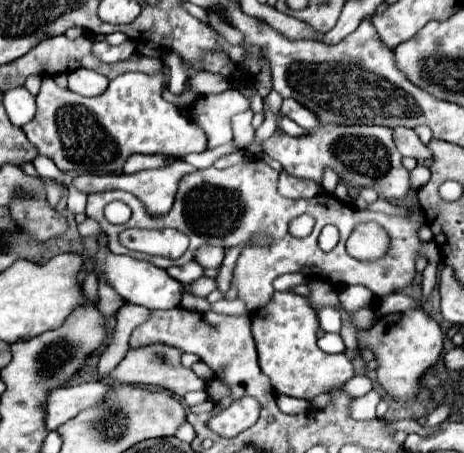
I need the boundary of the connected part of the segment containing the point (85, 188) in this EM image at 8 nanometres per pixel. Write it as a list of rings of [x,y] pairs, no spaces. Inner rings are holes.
[[[175,161],[167,167],[161,167],[161,169],[145,169],[145,171],[137,171],[133,175],[95,175],[92,173],[84,172],[83,174],[75,177],[73,183],[79,191],[83,193],[101,193],[101,191],[109,191],[109,189],[123,189],[123,191],[129,191],[133,193],[137,199],[141,199],[147,207],[149,213],[153,215],[161,215],[161,213],[167,213],[171,209],[171,203],[175,199],[175,191],[177,191],[177,183],[183,175],[187,173],[193,173],[197,171],[193,165],[185,163],[185,161]]]

